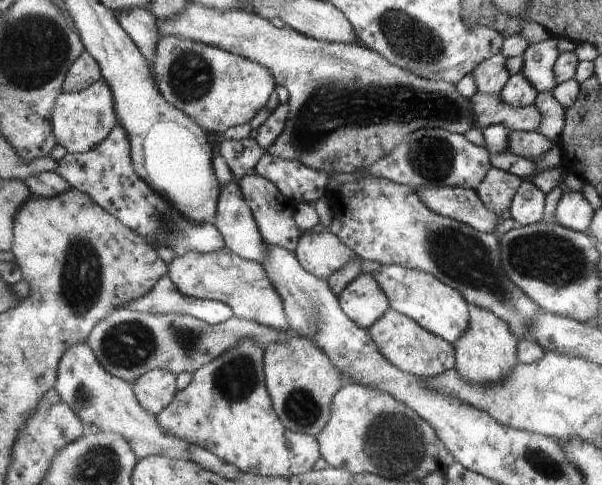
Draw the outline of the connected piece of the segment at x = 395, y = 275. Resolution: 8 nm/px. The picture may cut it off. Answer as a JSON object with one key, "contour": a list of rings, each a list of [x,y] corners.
{"contour":[[[399,264],[383,265],[374,276],[390,299],[392,310],[414,319],[422,328],[446,339],[451,345],[459,342],[470,326],[470,304],[459,290],[440,282],[434,275]]]}

